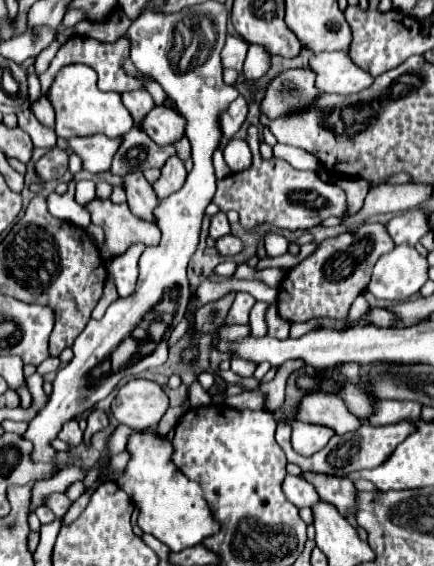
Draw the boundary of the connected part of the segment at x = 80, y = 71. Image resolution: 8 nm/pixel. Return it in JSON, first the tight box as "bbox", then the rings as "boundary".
{"bbox":[49,65,133,137],"boundary":[[[67,65],[61,67],[51,89],[49,99],[55,109],[55,135],[69,137],[89,137],[89,135],[107,135],[123,137],[133,129],[133,117],[123,107],[119,93],[103,93],[97,89],[97,71],[87,65]]]}

